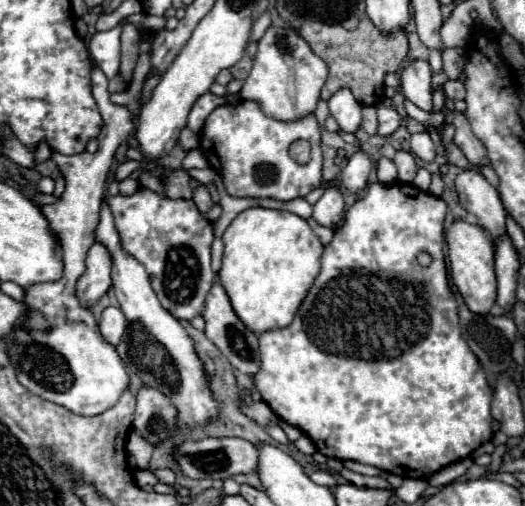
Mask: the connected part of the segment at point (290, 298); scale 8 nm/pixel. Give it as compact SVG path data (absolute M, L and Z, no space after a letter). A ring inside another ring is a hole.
M252 207L242 211L224 231L224 257L218 279L238 319L256 335L288 327L312 287L322 257L322 243L308 223L292 213Z

